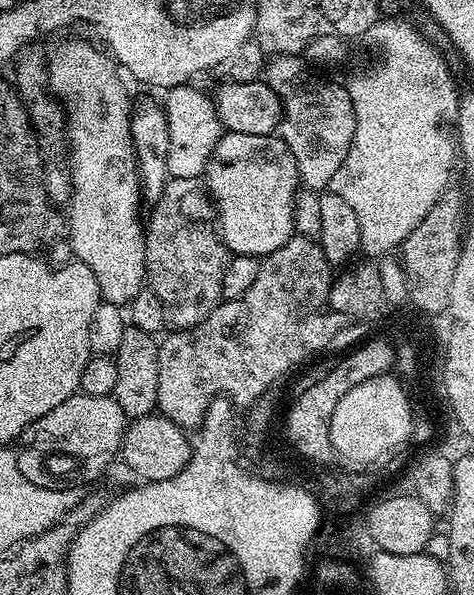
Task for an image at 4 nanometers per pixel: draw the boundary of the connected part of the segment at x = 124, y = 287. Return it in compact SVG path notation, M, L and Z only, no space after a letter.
M82 39L64 40L48 55L48 87L64 104L68 114L68 131L70 127L68 174L72 194L68 208L70 207L70 247L74 250L73 258L92 269L92 277L96 277L96 285L100 285L100 293L105 302L128 305L132 297L136 297L136 293L147 286L142 182L138 176L138 162L130 128L130 95L118 76L119 64L99 47L93 47Z

